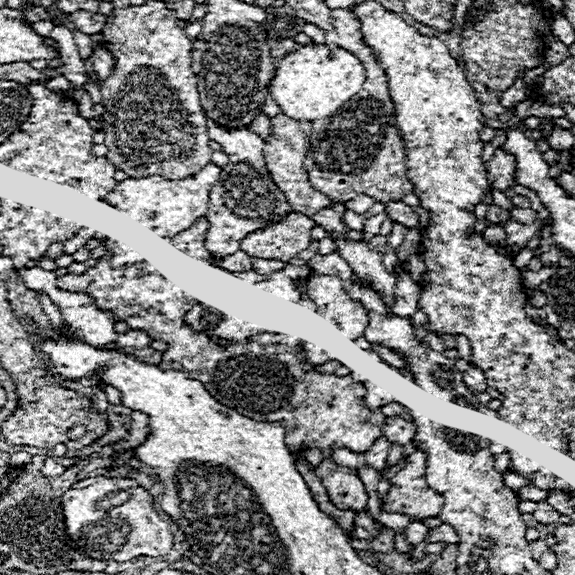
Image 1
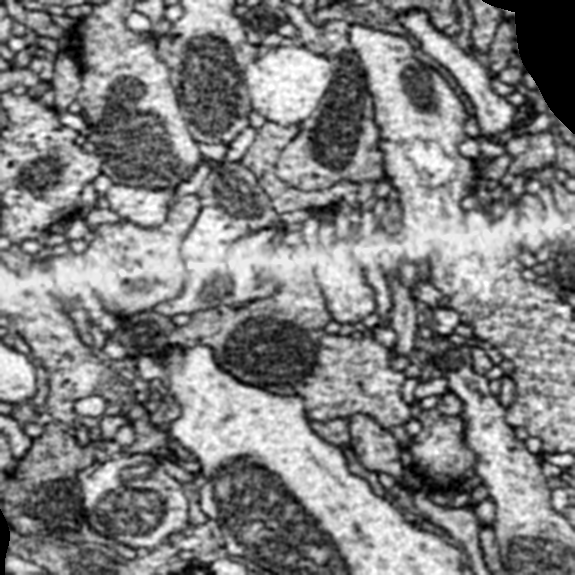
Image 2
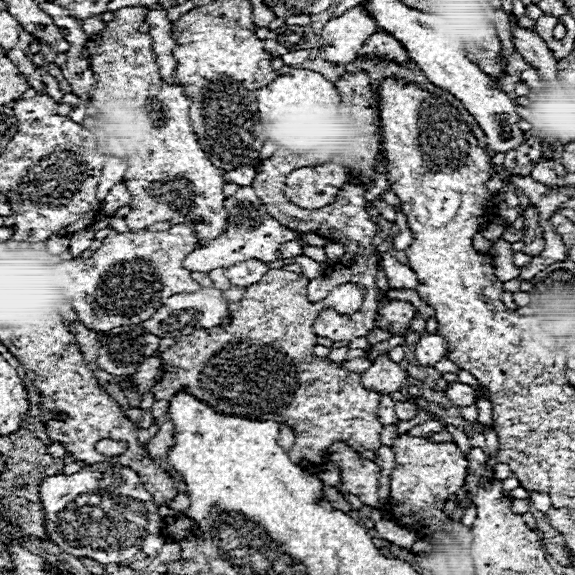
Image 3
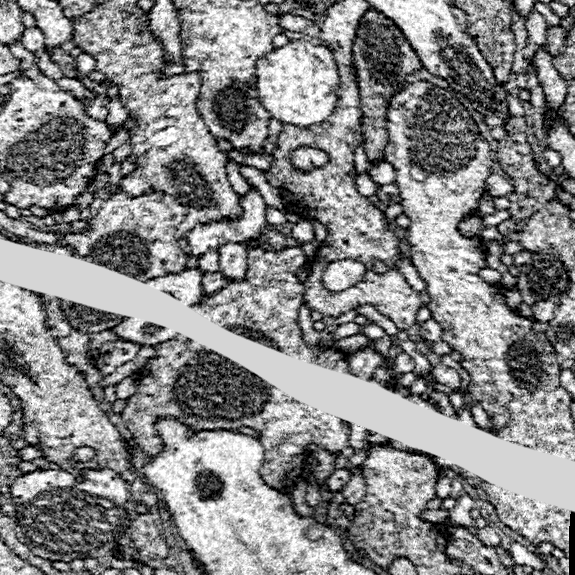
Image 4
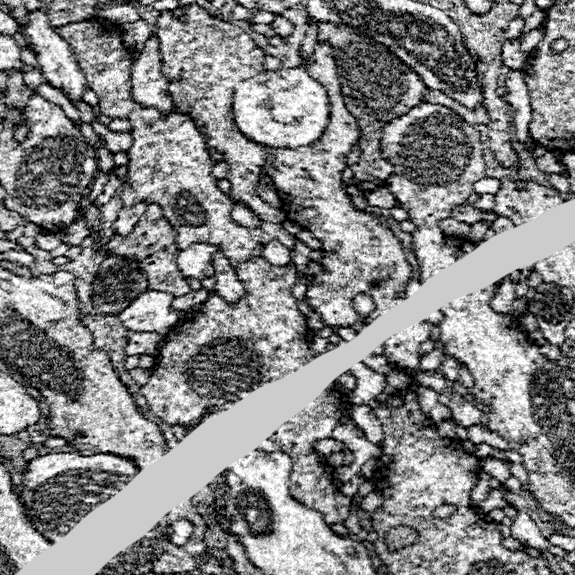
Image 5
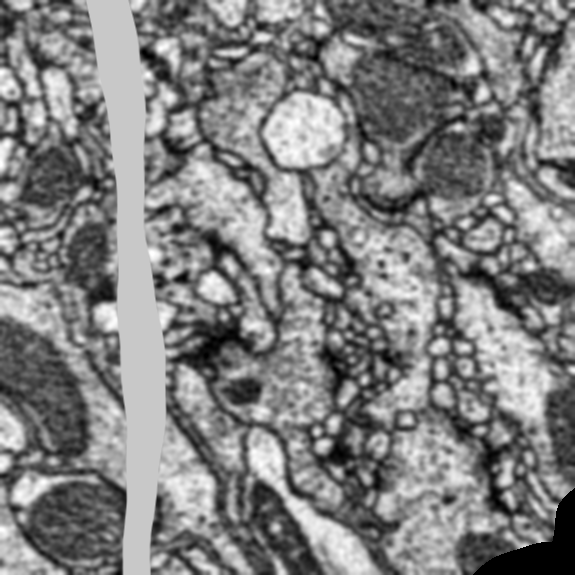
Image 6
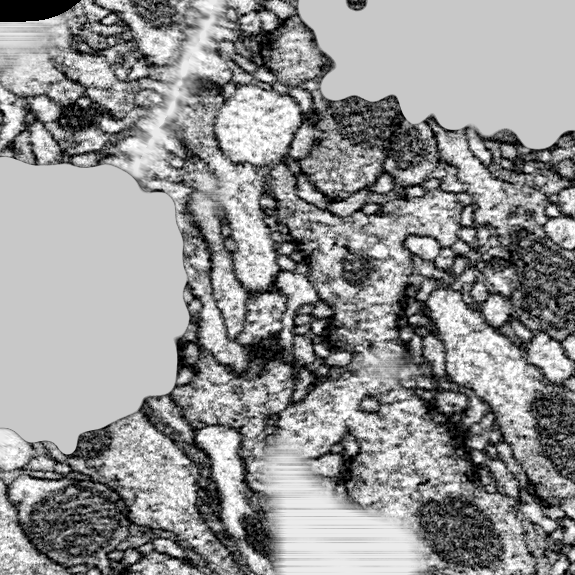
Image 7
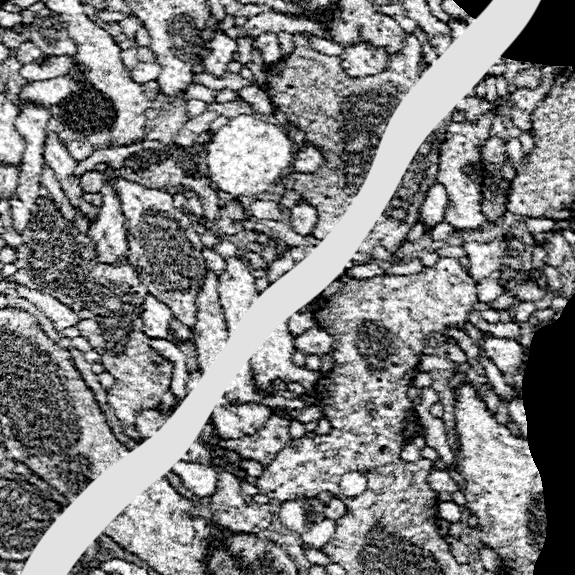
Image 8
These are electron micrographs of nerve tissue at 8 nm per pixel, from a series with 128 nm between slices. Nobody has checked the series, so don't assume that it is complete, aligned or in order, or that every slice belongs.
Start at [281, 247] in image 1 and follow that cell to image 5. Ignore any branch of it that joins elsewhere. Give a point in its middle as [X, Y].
[228, 285]

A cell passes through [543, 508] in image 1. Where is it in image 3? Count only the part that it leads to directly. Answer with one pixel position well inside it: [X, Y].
[571, 523]

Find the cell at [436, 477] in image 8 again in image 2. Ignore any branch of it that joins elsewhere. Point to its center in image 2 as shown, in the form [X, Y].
[483, 363]

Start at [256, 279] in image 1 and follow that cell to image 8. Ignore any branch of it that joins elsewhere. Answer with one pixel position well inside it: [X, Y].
[63, 317]

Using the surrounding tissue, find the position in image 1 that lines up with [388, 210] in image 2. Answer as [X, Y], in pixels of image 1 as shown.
[405, 216]

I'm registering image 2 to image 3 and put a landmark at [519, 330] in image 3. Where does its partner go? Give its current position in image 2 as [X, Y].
[532, 299]

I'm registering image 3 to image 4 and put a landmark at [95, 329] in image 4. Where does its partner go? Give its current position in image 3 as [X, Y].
[117, 323]

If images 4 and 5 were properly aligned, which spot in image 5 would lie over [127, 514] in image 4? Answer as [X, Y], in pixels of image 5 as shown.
[169, 530]

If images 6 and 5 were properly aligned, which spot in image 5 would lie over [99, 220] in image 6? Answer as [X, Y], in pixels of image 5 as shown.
[104, 213]

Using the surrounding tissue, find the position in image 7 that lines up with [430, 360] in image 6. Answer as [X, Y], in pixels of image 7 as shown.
[393, 342]

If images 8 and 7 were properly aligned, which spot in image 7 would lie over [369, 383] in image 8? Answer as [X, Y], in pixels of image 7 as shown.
[365, 320]

